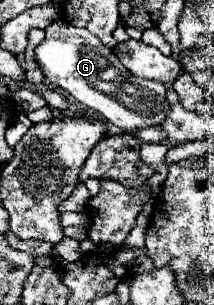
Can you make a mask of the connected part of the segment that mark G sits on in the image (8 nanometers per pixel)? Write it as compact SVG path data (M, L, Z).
M52 22L46 28L46 38L36 48L36 60L52 86L62 88L86 108L122 128L122 132L132 132L142 126L158 126L166 118L170 102L166 100L164 84L130 76L114 52L94 34L86 32L86 28L76 28L68 22Z

